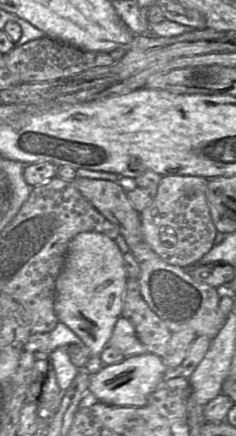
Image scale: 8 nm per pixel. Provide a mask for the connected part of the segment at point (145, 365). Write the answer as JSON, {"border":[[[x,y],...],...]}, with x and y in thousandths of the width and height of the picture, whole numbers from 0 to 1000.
{"border":[[[614,810],[525,821],[479,837],[441,837],[411,856],[381,858],[377,901],[411,920],[483,931],[602,933],[636,906],[716,860],[699,835],[661,812]]]}

